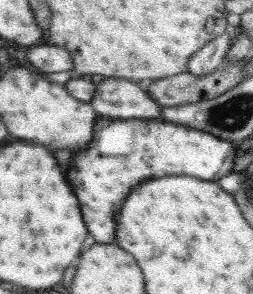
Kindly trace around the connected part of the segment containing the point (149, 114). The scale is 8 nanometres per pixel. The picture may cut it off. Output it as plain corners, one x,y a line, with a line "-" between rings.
105,78
96,85
90,104
96,114
112,119
162,119
163,106
126,79

